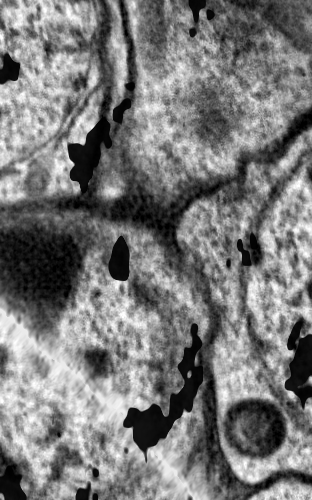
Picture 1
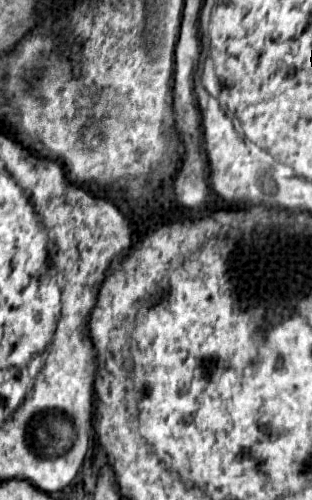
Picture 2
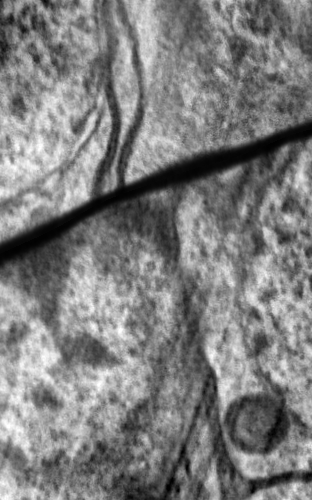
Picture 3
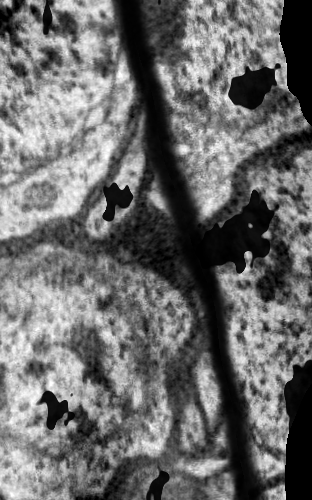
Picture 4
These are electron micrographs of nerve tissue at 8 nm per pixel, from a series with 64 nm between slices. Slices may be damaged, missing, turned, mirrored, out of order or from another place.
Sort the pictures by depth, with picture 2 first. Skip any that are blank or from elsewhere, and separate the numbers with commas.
2, 1, 3, 4

